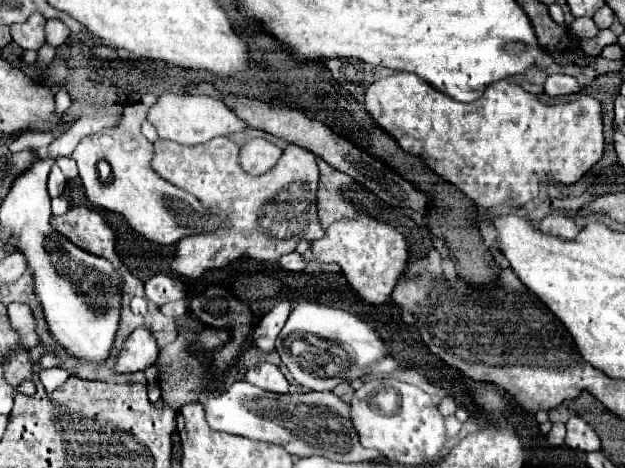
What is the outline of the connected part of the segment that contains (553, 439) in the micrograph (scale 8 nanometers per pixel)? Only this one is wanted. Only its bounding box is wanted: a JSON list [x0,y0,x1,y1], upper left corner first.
[547,423,565,447]

